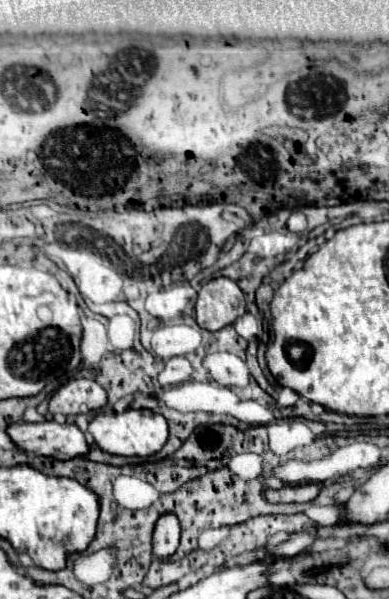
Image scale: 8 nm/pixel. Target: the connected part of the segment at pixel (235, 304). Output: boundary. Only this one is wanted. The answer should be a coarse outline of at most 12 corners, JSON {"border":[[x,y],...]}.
{"border":[[227,277],[201,287],[201,329],[219,331],[245,313],[245,293]]}

